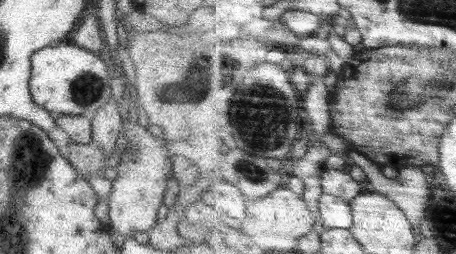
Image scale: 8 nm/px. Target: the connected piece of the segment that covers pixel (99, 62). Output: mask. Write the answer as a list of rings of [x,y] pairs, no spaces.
[[[69,44],[37,50],[30,59],[29,88],[33,101],[54,115],[84,115],[92,119],[97,110],[114,98],[106,60],[96,52]]]

